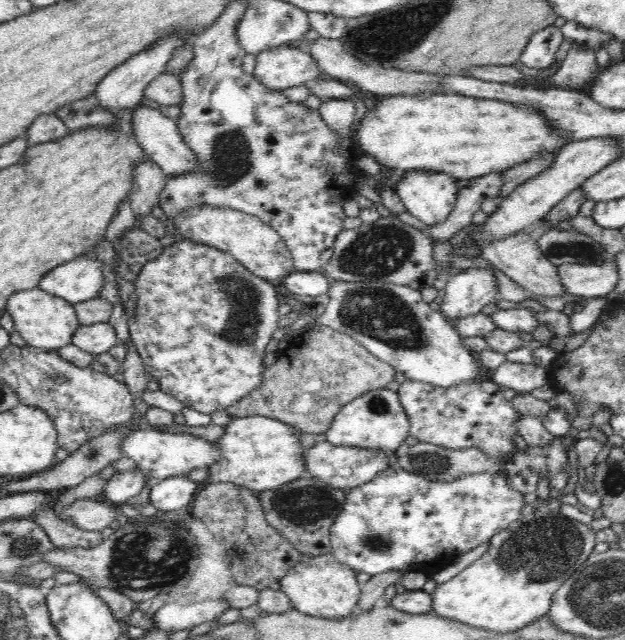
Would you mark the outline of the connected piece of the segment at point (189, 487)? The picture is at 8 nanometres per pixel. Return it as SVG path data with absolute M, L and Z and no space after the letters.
M184 476L153 481L149 503L160 511L176 511L188 506L198 491L196 482Z

